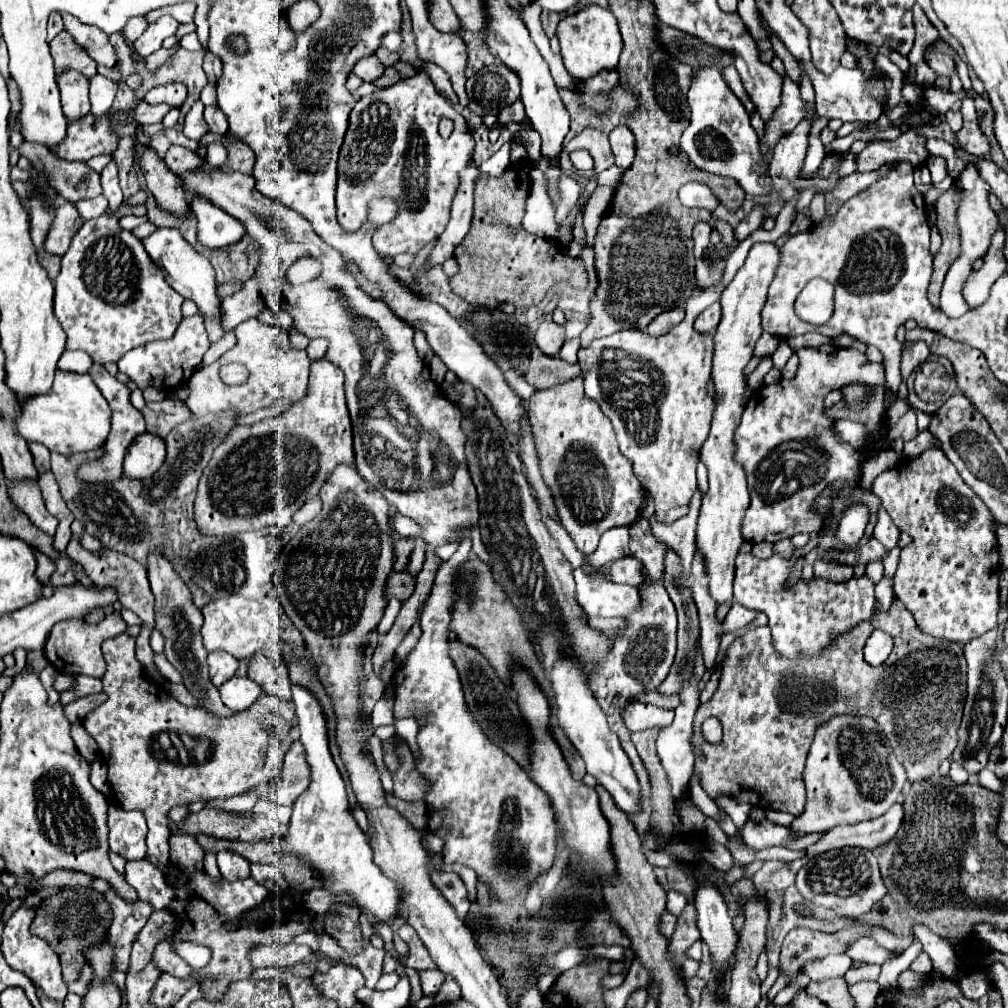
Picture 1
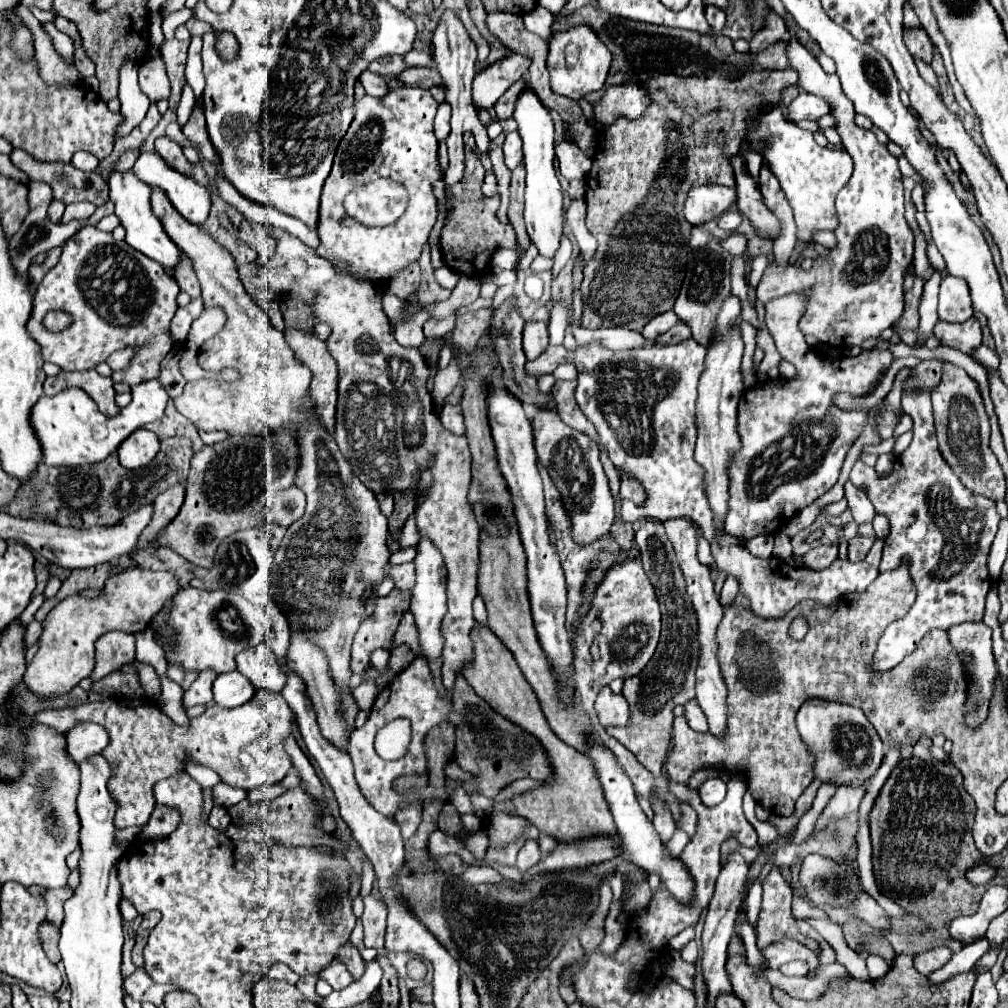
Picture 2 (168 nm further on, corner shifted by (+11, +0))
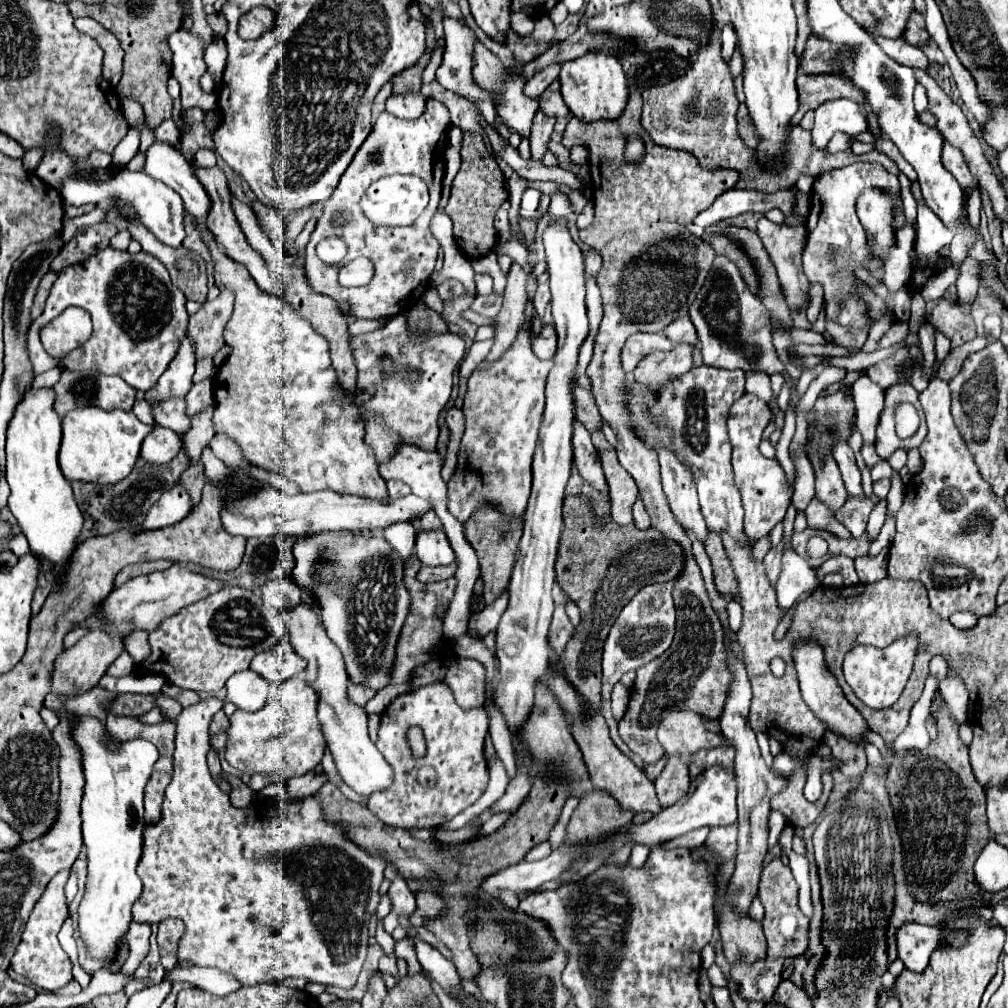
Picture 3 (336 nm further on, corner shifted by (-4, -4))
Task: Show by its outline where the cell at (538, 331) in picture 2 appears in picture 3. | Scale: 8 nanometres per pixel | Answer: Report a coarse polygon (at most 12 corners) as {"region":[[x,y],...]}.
{"region":[[542,326],[532,350],[542,360],[556,354],[554,326]]}

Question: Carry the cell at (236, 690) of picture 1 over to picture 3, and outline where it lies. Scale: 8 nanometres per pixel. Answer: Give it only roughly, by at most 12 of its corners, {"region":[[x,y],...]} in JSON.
{"region":[[254,670],[226,682],[228,700],[244,712],[262,710],[270,684]]}

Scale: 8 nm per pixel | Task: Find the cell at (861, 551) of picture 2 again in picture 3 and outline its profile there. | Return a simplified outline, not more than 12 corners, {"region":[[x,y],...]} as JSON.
{"region":[[886,498],[874,506],[870,514],[868,530],[870,540],[876,540],[884,516]]}

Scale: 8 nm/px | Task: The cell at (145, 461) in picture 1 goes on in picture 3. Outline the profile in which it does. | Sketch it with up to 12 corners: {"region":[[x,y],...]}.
{"region":[[154,426],[140,456],[168,464],[182,450],[174,430]]}

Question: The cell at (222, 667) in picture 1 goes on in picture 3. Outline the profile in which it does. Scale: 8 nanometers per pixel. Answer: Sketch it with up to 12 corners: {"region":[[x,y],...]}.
{"region":[[180,712],[132,920],[244,986],[352,988],[384,854],[318,794],[244,810]]}

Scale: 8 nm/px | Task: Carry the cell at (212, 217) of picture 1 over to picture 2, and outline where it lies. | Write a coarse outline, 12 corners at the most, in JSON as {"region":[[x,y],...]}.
{"region":[[155,152],[141,154],[133,174],[159,186],[177,212],[203,224],[211,192],[165,166]]}

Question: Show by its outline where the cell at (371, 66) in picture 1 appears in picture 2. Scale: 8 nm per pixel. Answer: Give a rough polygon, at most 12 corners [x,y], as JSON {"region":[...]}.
{"region":[[365,70],[359,76],[371,96],[387,94],[385,80]]}

